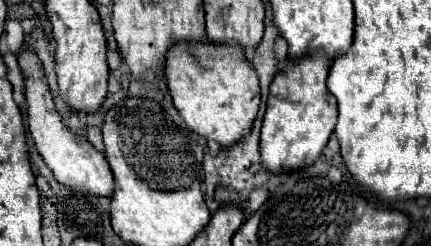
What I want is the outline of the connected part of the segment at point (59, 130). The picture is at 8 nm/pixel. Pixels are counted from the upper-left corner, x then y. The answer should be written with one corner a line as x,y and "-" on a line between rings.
24,47
20,51
18,63
24,69
24,79
26,79
26,101
28,101
28,123
30,123
28,131
32,135
36,149
42,155
44,163
52,169
54,177
64,187
80,189
80,191
96,195
96,197
112,197
114,177
108,167
106,157
102,153
98,153
84,137
78,137
66,129
66,125
62,123
62,119
54,107
52,93
46,85
46,77
44,77
40,59
28,47

